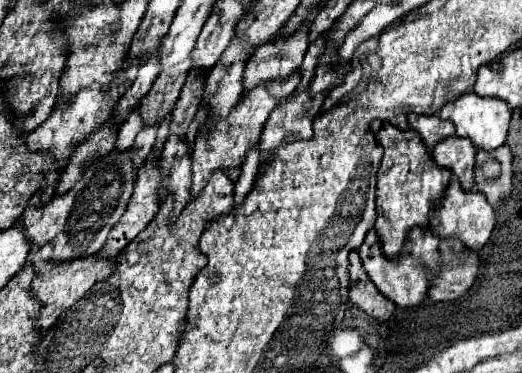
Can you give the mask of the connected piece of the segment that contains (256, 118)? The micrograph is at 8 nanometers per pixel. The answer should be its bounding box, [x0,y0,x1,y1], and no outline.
[190,73,300,199]

